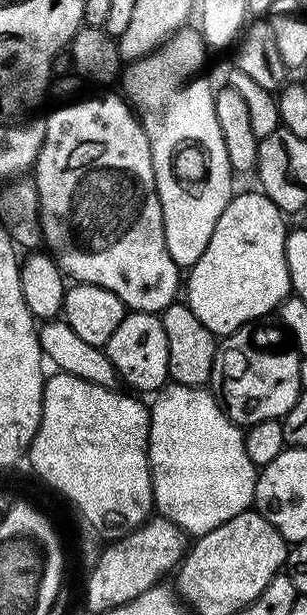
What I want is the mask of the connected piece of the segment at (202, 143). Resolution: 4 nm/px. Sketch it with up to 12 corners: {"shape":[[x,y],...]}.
{"shape":[[202,32],[121,72],[173,262],[205,254],[233,195]]}

